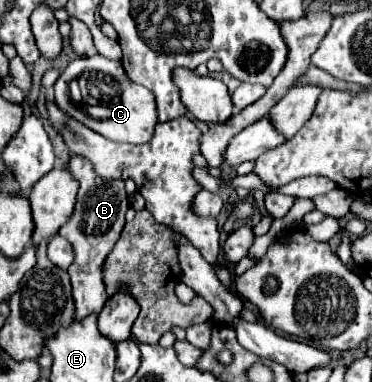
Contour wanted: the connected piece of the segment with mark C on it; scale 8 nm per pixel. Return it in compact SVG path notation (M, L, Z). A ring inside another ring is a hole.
M103 55L77 57L67 65L57 83L53 85L55 105L69 117L81 121L91 131L131 145L149 143L157 125L155 95L143 85L131 83L119 61L111 61ZM95 115L95 117L93 117Z

